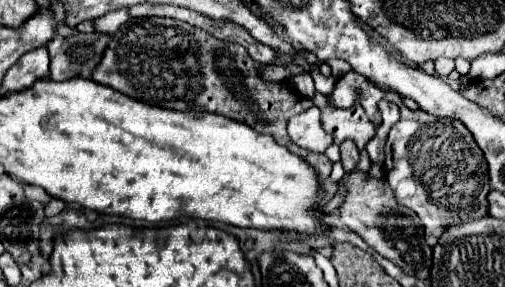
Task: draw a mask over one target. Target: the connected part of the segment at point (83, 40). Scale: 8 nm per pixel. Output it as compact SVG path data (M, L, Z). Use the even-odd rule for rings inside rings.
M83 34L73 36L53 36L47 42L49 52L49 78L55 82L69 80L71 76L89 78L91 70L101 62L101 54L111 40L109 34Z

